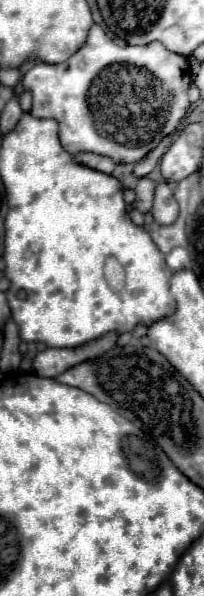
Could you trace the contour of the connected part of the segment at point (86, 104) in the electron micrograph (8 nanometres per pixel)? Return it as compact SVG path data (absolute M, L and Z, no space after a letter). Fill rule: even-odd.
M92 24L86 44L62 64L36 64L30 68L22 84L32 92L32 110L36 118L54 118L58 122L60 144L72 156L78 152L94 152L112 158L116 164L138 162L158 142L176 130L178 122L188 112L188 58L166 50L160 42L150 42L146 46L120 46L116 44L102 26ZM158 84L166 84L166 90L158 90Z

